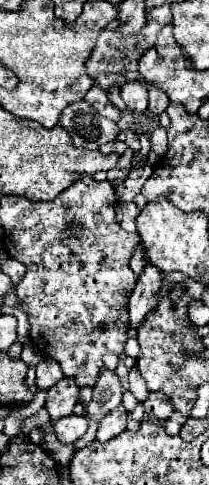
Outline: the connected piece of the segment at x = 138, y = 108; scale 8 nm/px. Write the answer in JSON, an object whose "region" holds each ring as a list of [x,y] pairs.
{"region":[[[128,80],[124,84],[120,84],[120,96],[124,98],[126,106],[130,112],[142,114],[148,106],[148,98],[146,98],[146,86],[142,82],[136,80]]]}

